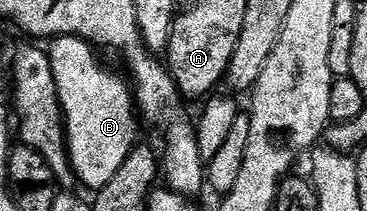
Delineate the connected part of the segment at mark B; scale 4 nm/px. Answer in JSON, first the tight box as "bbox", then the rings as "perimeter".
{"bbox":[47,36,137,190],"perimeter":[[[56,36],[51,44],[47,53],[58,86],[60,108],[64,111],[68,156],[77,181],[91,190],[99,190],[122,170],[122,162],[126,162],[137,143],[134,93],[127,79],[119,80],[110,69],[100,65],[97,49],[88,41],[78,36]]]}

